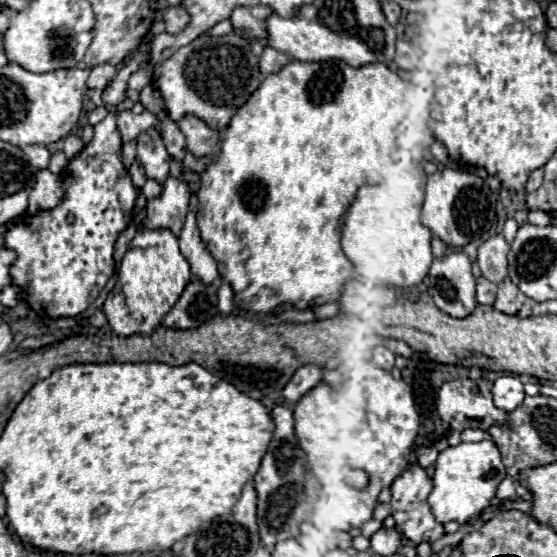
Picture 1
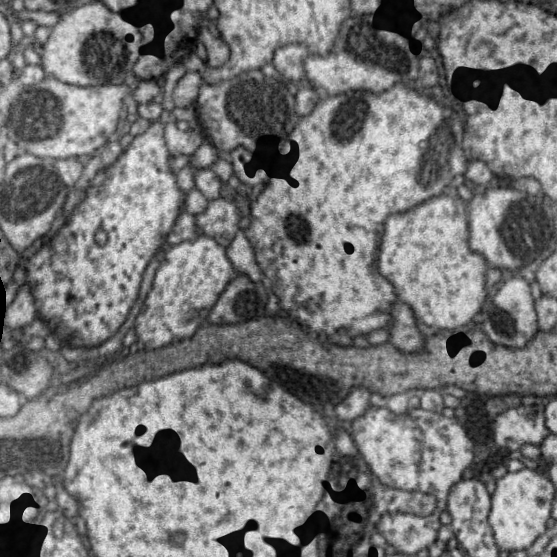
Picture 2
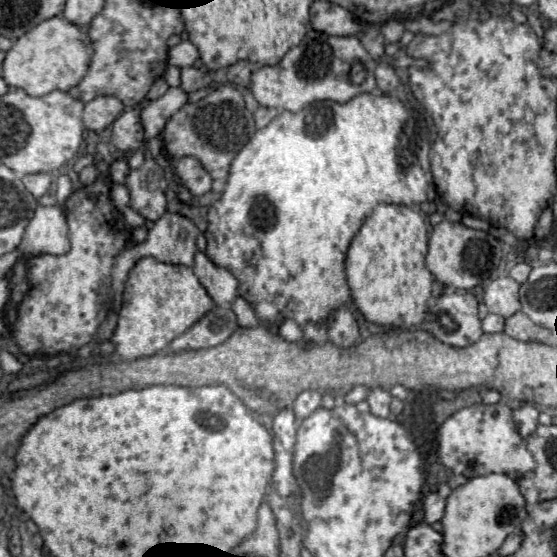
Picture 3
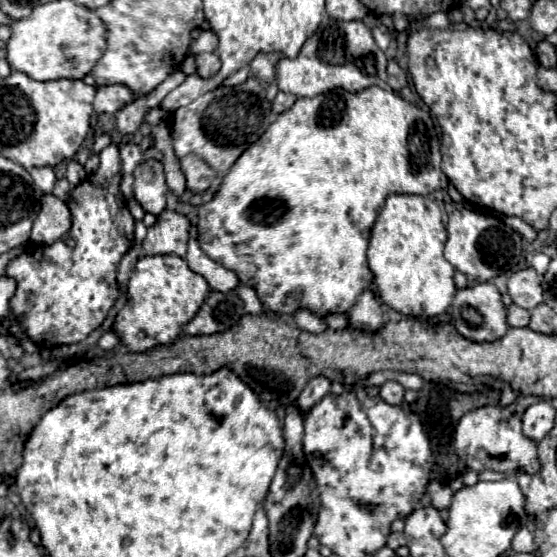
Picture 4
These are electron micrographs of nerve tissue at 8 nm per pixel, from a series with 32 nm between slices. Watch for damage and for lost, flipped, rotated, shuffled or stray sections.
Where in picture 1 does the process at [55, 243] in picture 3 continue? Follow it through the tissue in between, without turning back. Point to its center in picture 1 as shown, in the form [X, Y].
[49, 190]

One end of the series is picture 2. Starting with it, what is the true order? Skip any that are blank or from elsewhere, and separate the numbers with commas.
2, 1, 4, 3

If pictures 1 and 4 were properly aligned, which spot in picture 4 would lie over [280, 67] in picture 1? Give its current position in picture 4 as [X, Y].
[290, 106]

